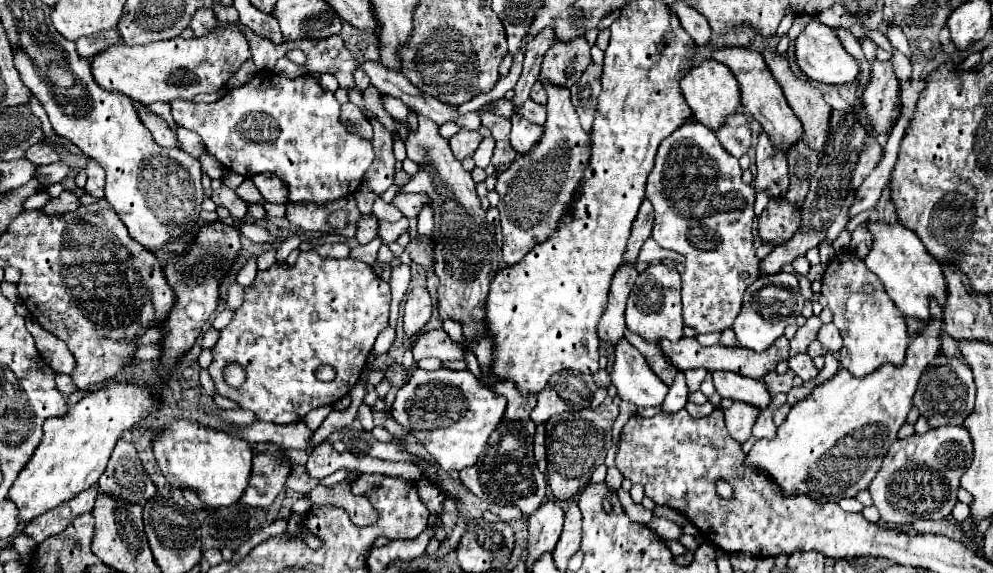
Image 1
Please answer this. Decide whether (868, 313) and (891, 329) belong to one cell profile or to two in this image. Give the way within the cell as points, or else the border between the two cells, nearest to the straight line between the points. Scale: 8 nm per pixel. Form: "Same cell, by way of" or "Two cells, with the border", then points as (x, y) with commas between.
Same cell, by way of (891, 334)

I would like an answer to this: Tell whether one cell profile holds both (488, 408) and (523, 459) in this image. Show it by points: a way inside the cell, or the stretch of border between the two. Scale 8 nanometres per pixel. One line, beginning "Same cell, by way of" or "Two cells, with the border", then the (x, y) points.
Two cells, with the border (460, 472), (477, 463), (477, 459), (485, 448), (491, 433), (499, 426), (503, 418), (507, 399), (505, 399), (504, 395), (499, 395), (491, 387)

